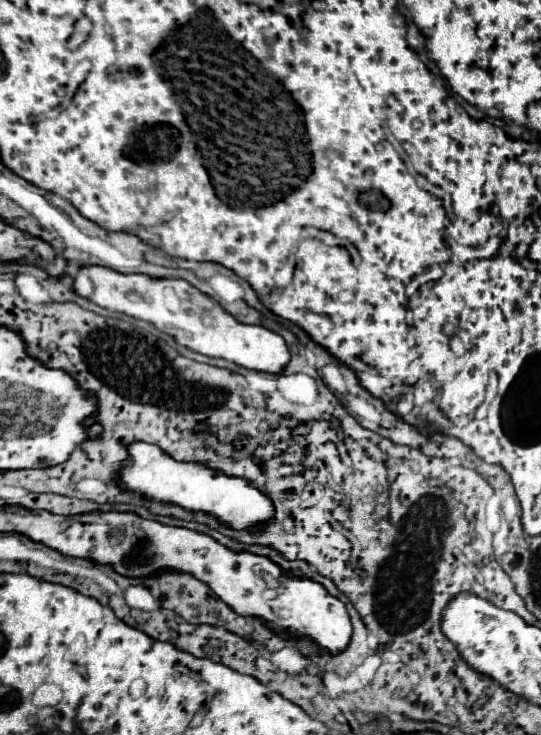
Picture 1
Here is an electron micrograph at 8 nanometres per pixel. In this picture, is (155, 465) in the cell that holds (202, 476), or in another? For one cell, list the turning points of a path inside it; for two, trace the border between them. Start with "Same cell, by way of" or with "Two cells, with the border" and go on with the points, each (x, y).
Same cell, by way of (179, 478)

